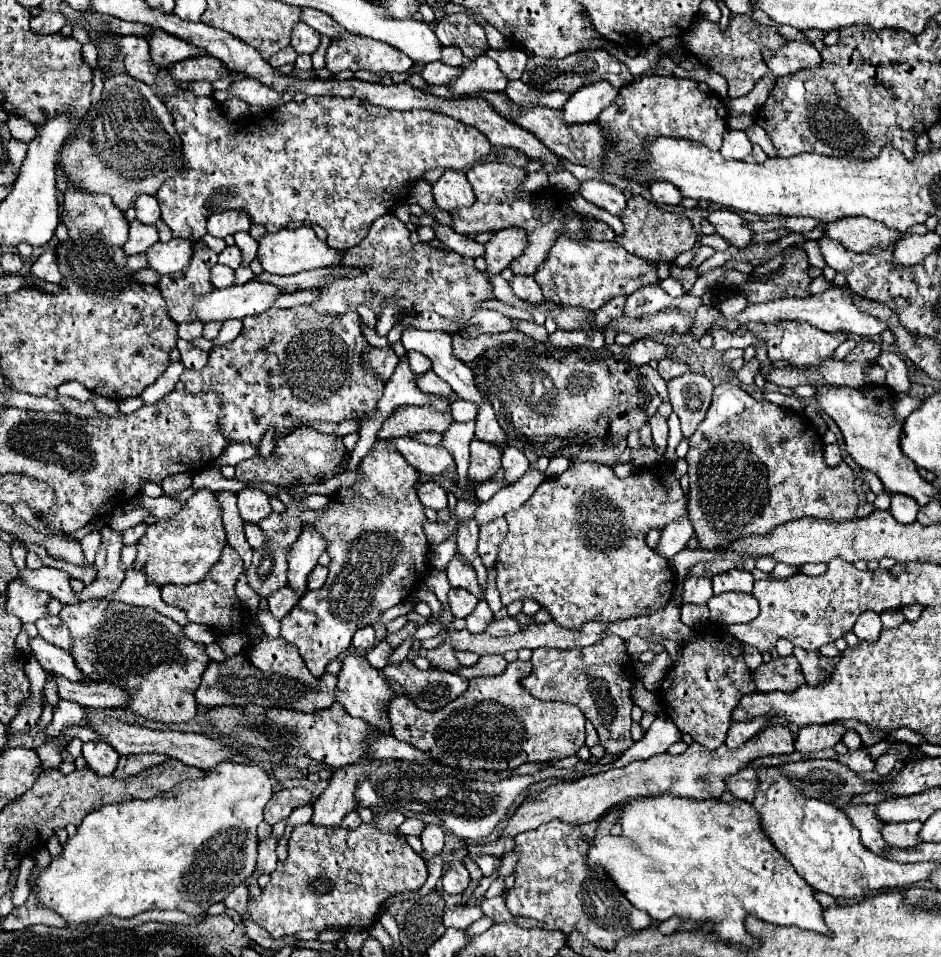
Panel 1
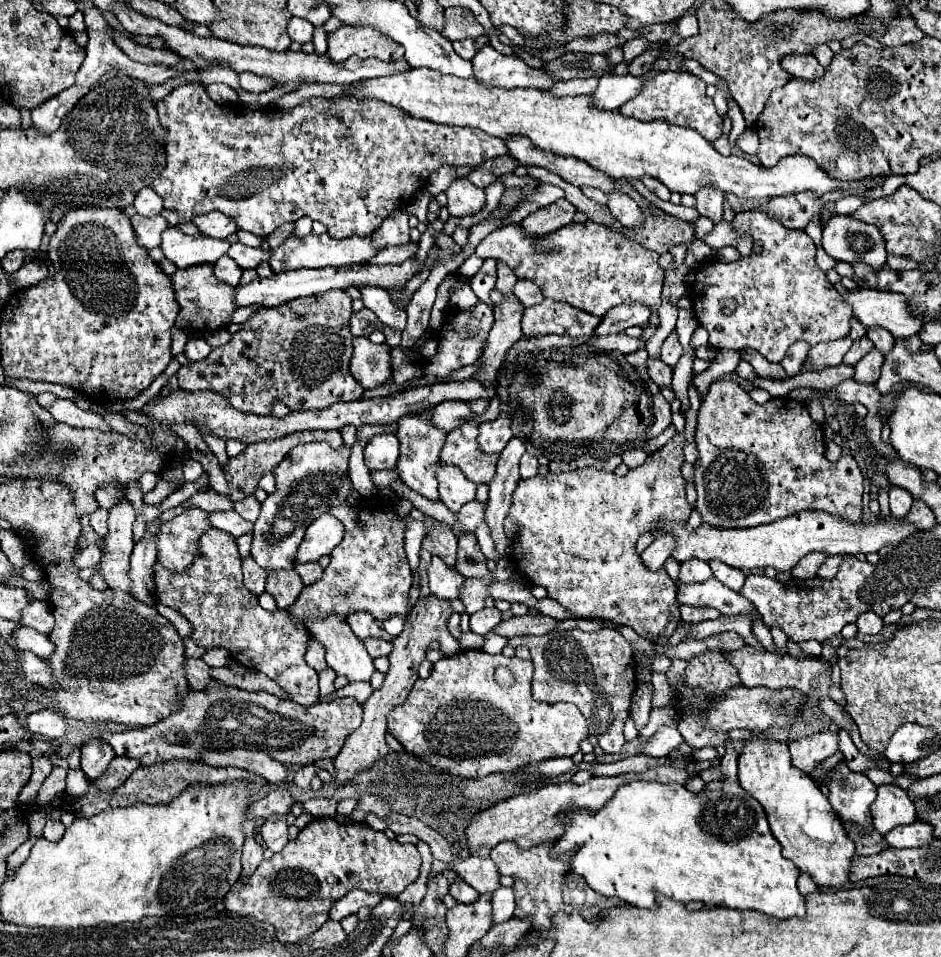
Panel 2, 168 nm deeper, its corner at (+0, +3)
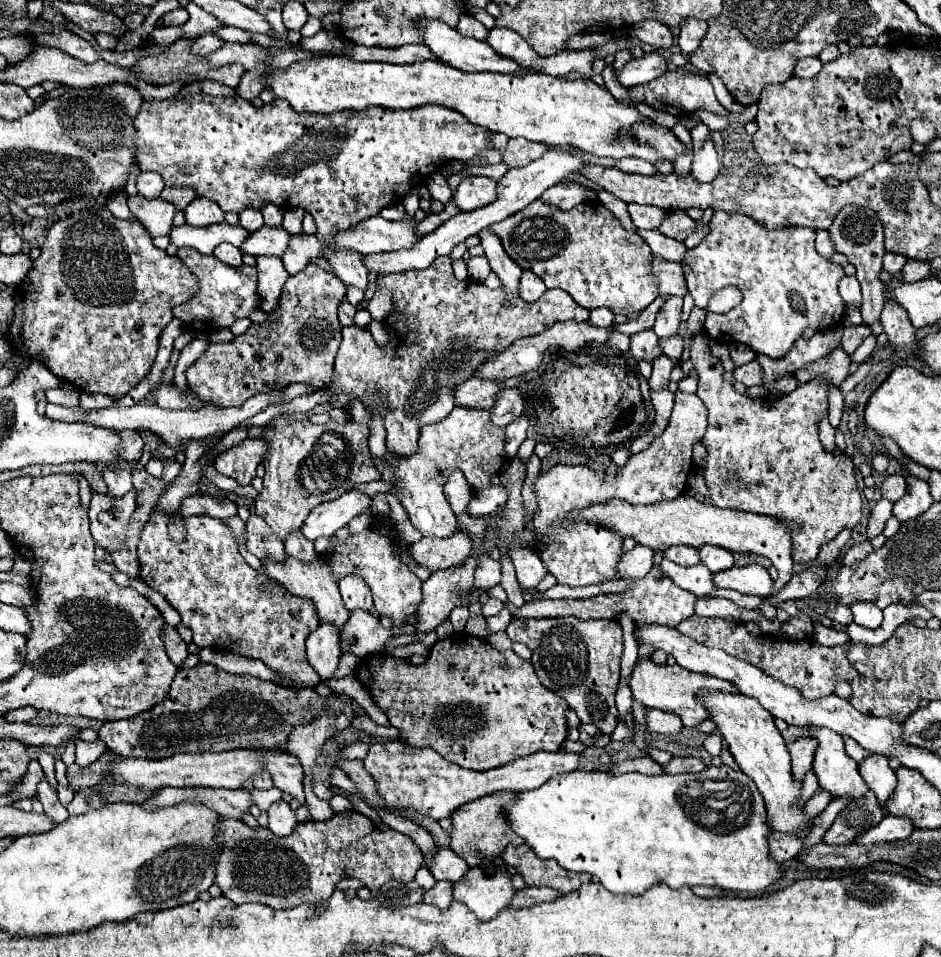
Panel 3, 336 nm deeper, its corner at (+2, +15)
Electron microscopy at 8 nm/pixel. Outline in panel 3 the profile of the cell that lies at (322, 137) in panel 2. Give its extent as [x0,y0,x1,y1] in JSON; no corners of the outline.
[133,93,491,243]

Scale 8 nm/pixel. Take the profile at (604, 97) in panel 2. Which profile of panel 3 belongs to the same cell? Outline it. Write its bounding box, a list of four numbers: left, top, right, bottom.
[617,51,669,87]

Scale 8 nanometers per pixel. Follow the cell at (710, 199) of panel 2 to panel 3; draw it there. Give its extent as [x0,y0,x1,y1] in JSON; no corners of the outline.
[691,123,719,181]

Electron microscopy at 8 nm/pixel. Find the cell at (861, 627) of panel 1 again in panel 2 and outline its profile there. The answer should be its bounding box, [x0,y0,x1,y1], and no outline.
[857,611,883,635]

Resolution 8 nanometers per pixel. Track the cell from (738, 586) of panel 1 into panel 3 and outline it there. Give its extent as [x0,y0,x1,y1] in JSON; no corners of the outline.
[699,545,733,573]

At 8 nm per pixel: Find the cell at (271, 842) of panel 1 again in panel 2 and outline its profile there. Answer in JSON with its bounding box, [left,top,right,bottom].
[261,815,287,853]

